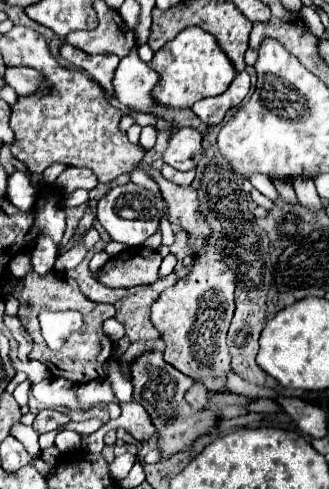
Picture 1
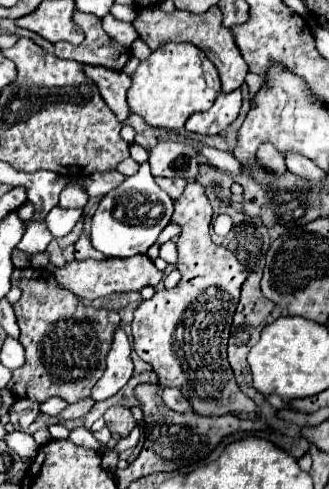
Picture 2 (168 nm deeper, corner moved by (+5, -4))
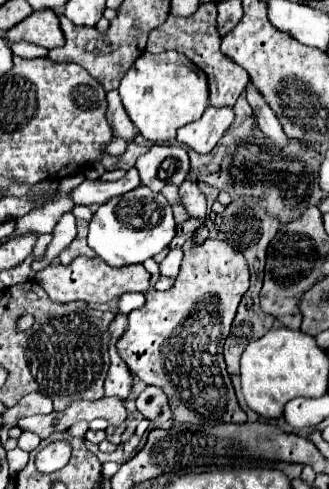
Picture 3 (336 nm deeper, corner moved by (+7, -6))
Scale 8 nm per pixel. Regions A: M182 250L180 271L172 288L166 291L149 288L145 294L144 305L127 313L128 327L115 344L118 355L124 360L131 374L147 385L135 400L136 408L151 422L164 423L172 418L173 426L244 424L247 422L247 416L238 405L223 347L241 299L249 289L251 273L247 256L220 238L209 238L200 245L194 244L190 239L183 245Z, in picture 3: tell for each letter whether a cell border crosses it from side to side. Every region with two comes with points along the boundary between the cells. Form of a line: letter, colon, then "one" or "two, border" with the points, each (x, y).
A: two, border (147, 386), (155, 385), (161, 389), (167, 399), (172, 417)

